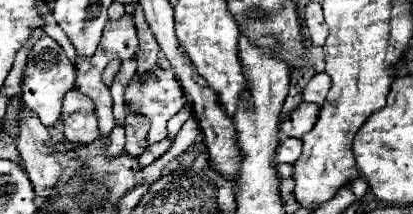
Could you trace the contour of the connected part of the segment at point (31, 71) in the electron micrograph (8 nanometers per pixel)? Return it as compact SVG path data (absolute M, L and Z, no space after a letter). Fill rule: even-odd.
M41 36L33 48L29 50L27 56L27 66L23 70L23 80L21 80L21 100L25 106L35 110L45 126L53 126L57 118L61 116L61 102L63 96L75 88L75 68L65 56L63 48L49 36Z

